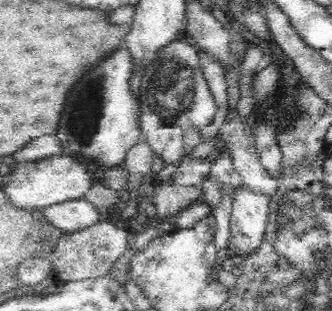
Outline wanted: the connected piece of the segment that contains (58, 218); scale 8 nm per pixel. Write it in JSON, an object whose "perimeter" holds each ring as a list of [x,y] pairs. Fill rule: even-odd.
{"perimeter":[[[85,198],[53,204],[44,209],[44,213],[61,234],[81,232],[99,222],[99,212]]]}

